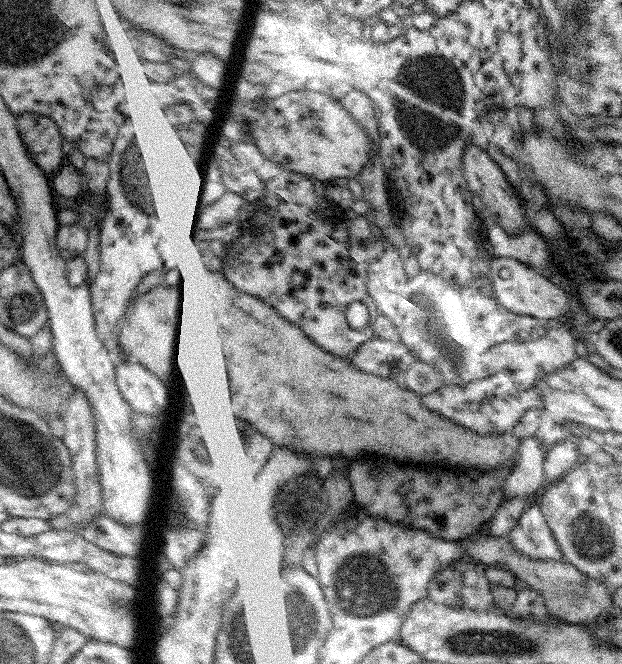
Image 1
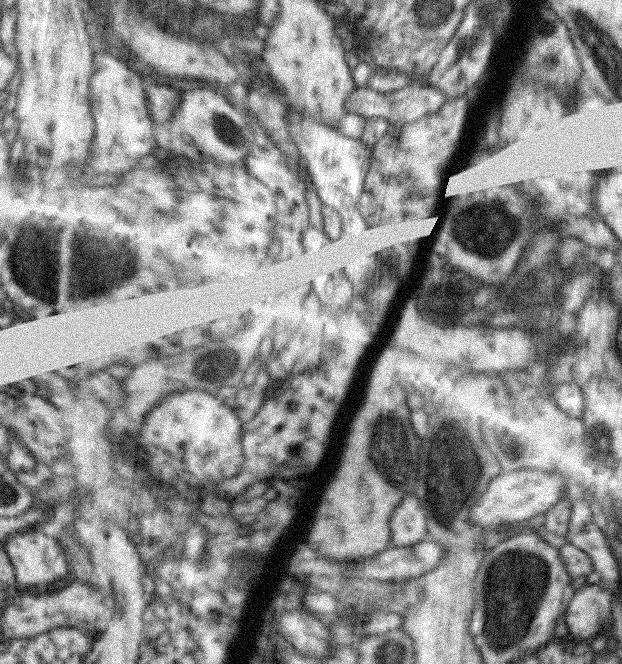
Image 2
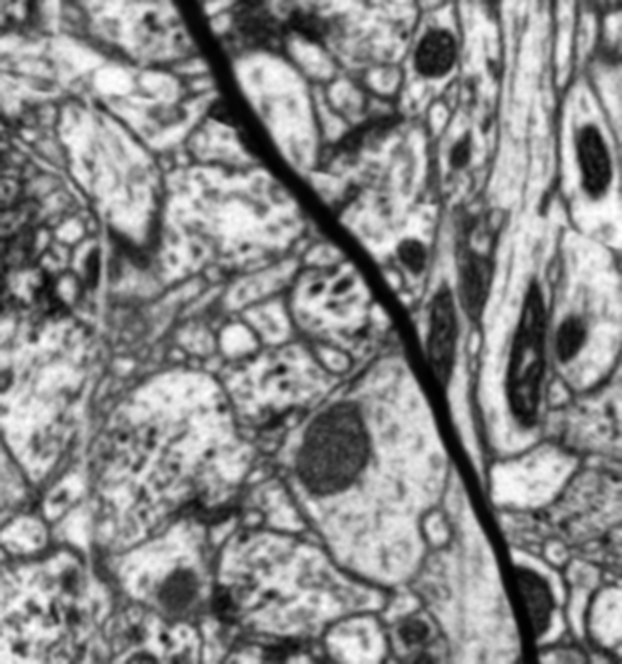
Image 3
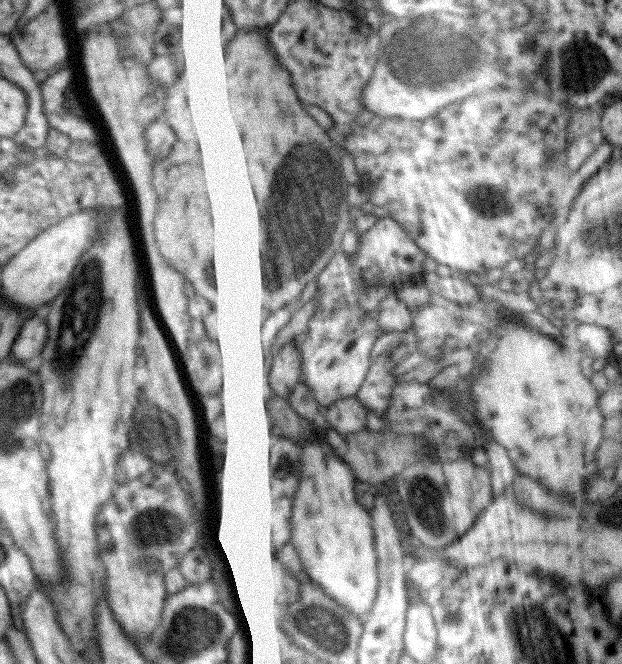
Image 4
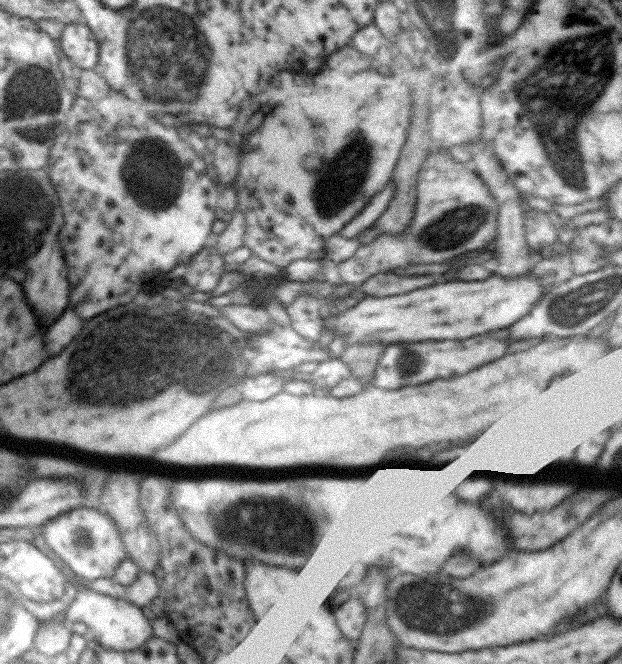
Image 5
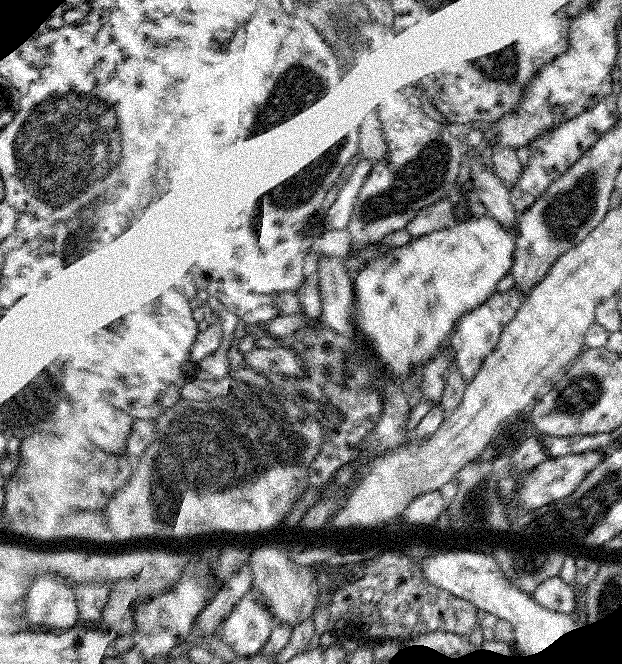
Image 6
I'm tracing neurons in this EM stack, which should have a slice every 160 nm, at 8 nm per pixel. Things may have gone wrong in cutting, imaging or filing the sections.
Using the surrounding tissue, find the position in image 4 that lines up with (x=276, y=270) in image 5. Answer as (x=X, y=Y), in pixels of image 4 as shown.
(x=386, y=314)

